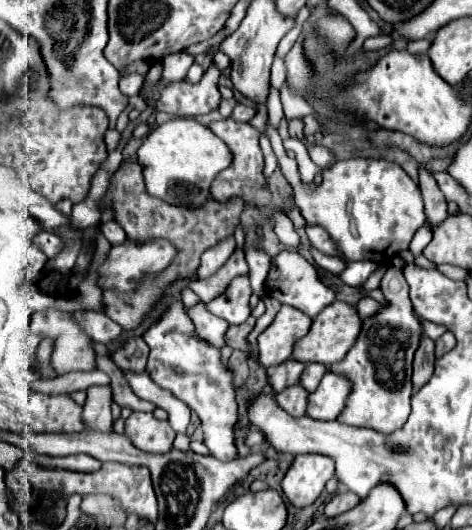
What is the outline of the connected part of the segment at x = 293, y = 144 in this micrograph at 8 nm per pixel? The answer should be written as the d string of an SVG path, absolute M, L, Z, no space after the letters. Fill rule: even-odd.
M289 137L289 139L283 141L283 147L295 151L295 159L297 159L297 165L299 165L299 177L301 177L301 181L303 181L303 183L311 183L311 181L313 181L315 185L319 185L319 183L321 183L321 175L317 175L317 173L321 173L321 167L317 167L317 165L311 161L305 145L303 145L299 139L291 139L291 137Z

